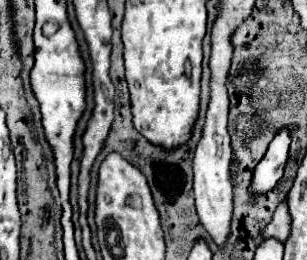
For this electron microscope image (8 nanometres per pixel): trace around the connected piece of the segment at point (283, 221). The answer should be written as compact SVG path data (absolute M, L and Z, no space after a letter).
M280 202L274 210L274 216L272 220L260 230L260 236L258 236L258 242L266 240L266 238L276 238L278 242L286 242L288 236L290 236L290 212L288 212L288 202Z

